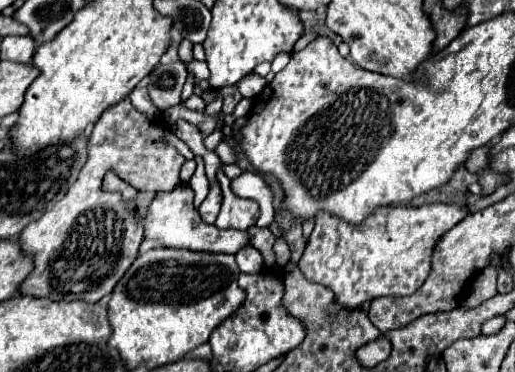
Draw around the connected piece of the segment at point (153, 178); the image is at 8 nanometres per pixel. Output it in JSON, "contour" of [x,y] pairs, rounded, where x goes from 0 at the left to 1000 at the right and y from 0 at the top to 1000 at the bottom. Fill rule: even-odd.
{"contour":[[[249,261],[198,304],[179,347],[171,433],[148,492],[97,567],[58,599],[39,632],[43,669],[54,685],[66,685],[70,707],[62,739],[39,772],[43,793],[190,815],[221,782],[221,766],[268,685],[268,664],[280,642],[272,589],[283,583],[291,540],[307,519],[334,513],[350,497],[346,460],[357,422],[318,374],[318,336],[326,341],[318,315],[315,325],[283,315],[256,288]],[[210,460],[221,460],[237,487],[268,513],[260,530],[260,567],[241,556],[233,519],[217,519],[198,503],[198,481]]]}

